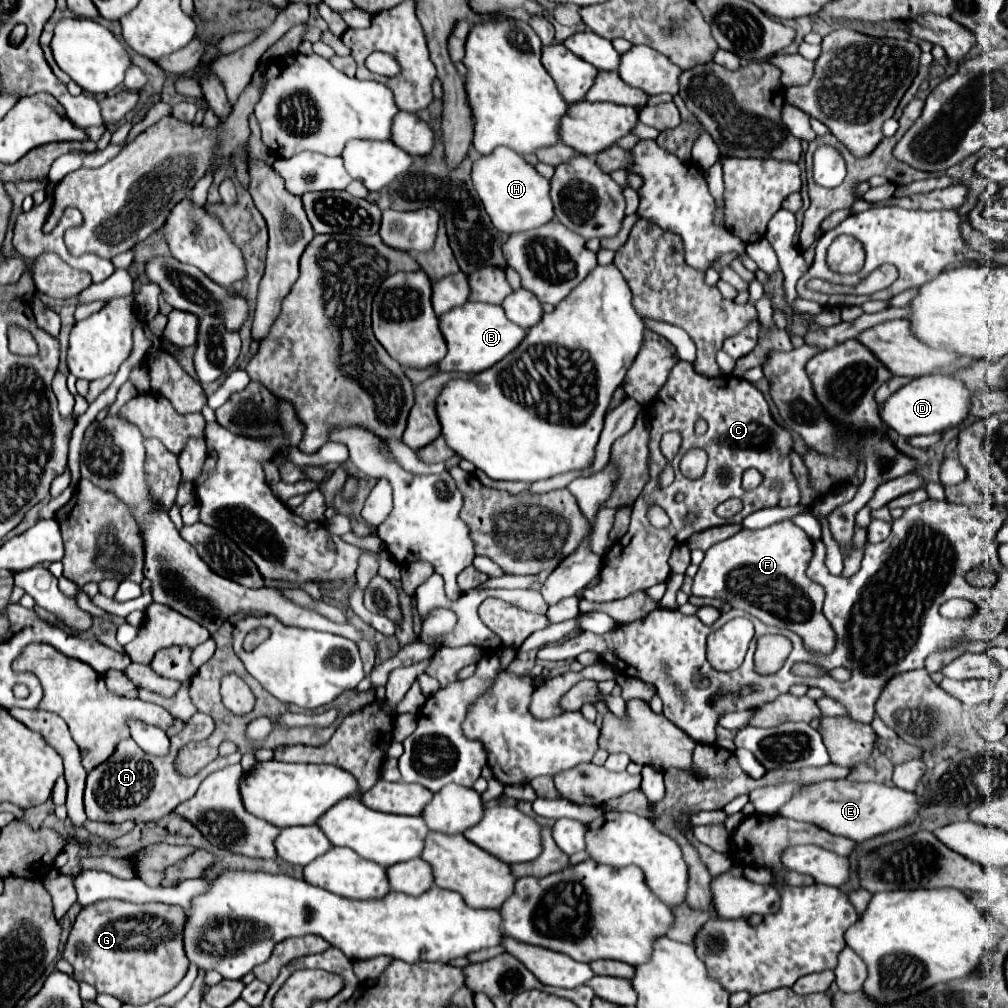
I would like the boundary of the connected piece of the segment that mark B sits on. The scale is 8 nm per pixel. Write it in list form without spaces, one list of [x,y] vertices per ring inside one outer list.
[[[466,302],[462,304],[462,308],[452,308],[450,312],[446,312],[446,316],[438,318],[442,336],[448,344],[448,354],[438,362],[438,368],[442,368],[442,372],[482,372],[500,362],[506,354],[510,354],[526,336],[526,330],[510,322],[504,310],[494,304]]]

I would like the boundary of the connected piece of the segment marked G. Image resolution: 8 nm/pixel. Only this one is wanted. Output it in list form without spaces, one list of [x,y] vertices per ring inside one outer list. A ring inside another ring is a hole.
[[[102,900],[80,910],[72,932],[66,940],[62,958],[68,960],[74,968],[74,980],[86,982],[96,988],[98,994],[110,994],[126,1004],[146,1004],[170,992],[188,972],[188,958],[182,946],[182,926],[186,914],[178,906],[150,902],[150,904],[132,904],[124,900]]]

